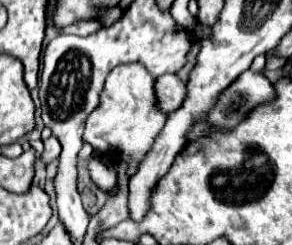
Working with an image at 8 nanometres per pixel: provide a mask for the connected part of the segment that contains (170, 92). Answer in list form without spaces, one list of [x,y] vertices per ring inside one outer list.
[[[162,75],[156,79],[156,109],[162,113],[176,111],[186,97],[186,87],[176,75]]]

